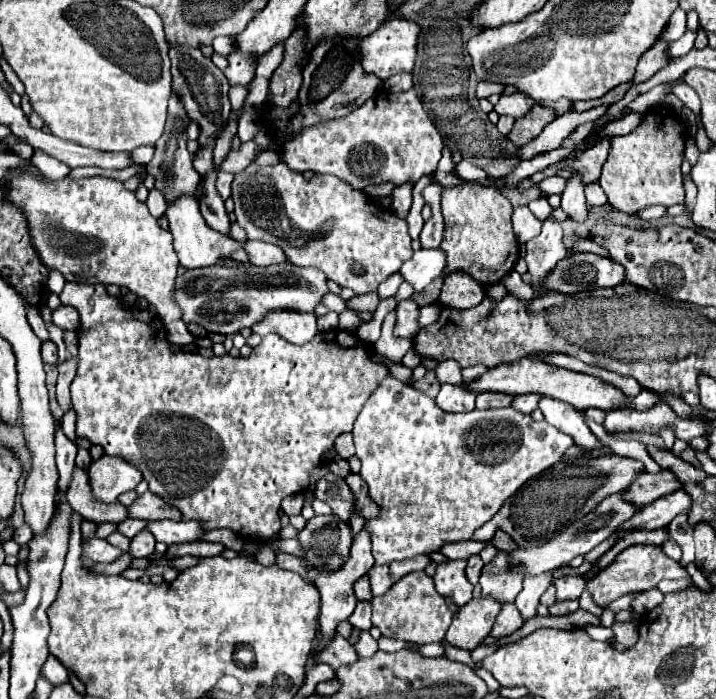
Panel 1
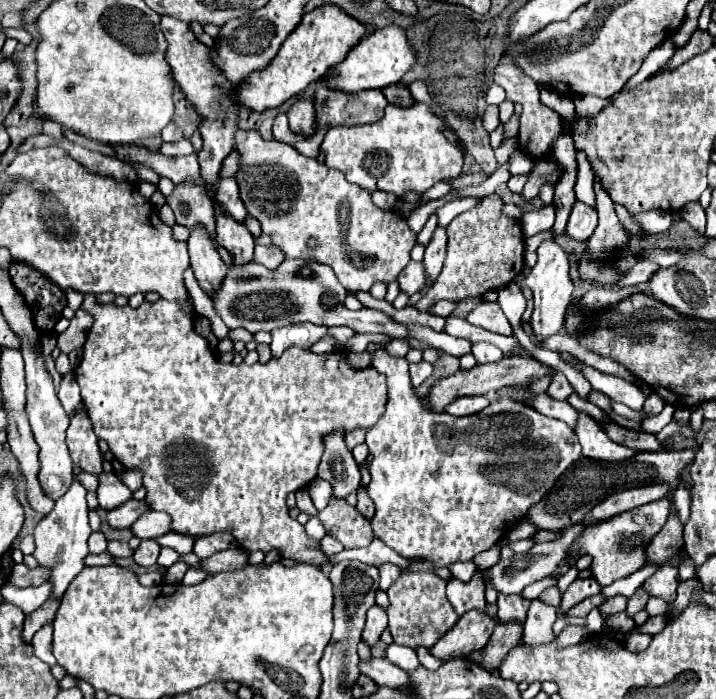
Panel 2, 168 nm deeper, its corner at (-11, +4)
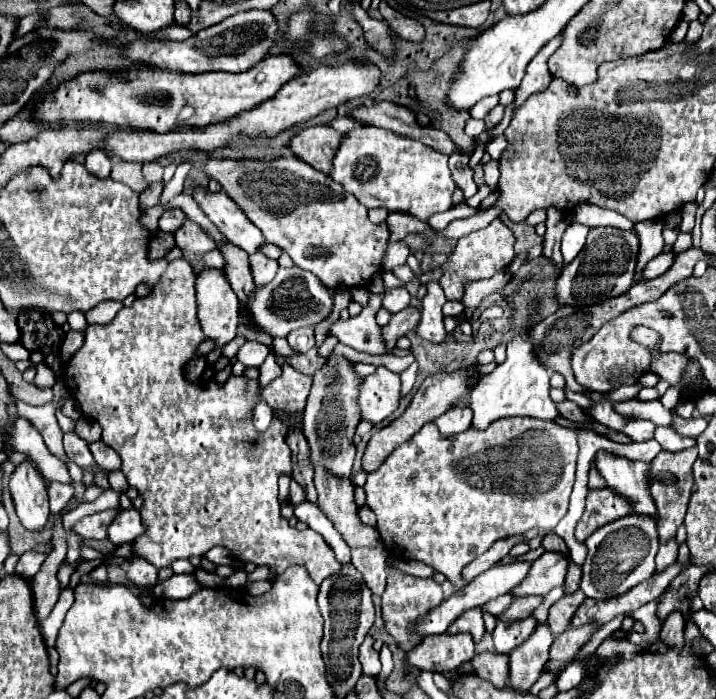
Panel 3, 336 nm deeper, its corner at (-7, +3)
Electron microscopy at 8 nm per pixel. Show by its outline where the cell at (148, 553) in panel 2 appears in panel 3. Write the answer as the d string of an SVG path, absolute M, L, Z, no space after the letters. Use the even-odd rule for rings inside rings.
M132 557L126 563L126 575L132 583L136 583L138 587L144 587L144 585L154 585L156 583L158 571L152 563L148 563L140 557Z

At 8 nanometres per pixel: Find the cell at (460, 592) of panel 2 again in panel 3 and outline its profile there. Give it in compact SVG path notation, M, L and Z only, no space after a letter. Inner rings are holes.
M480 607L476 609L468 609L468 613L462 613L450 627L448 633L460 633L460 631L468 631L472 633L474 641L480 641L480 637L484 635L484 621L482 621L482 611Z

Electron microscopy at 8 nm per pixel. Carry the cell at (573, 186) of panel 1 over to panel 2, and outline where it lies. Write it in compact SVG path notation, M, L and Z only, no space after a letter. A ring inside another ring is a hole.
M576 202L566 226L566 234L576 242L586 242L592 236L596 224L598 224L596 210L582 202Z

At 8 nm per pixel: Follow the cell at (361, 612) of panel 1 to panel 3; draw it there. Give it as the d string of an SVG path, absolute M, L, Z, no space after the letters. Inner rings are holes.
M368 635L364 639L364 643L360 645L360 663L362 663L364 675L376 677L380 673L380 659L378 659L378 651L372 647L372 643L374 643L374 637Z

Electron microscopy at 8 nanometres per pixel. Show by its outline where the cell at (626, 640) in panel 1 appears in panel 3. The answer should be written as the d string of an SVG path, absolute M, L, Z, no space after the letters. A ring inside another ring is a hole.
M670 539L668 543L664 543L660 549L658 549L658 555L656 555L656 575L664 573L670 565L676 563L676 557L678 557L678 545L674 539Z

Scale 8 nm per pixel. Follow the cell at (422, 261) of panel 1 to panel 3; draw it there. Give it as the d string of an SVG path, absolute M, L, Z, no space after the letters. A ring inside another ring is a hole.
M394 287L386 291L384 309L388 309L390 313L398 313L408 305L410 305L410 293L406 291L406 287Z

